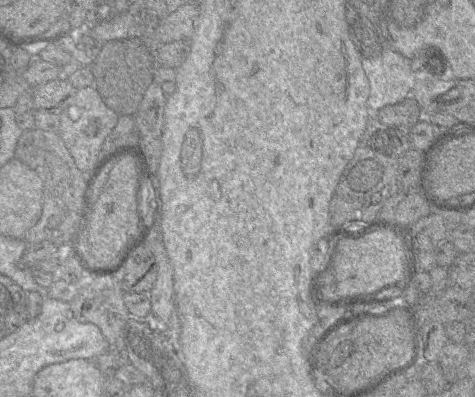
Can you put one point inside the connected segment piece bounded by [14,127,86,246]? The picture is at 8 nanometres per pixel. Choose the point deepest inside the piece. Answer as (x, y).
(43, 151)

